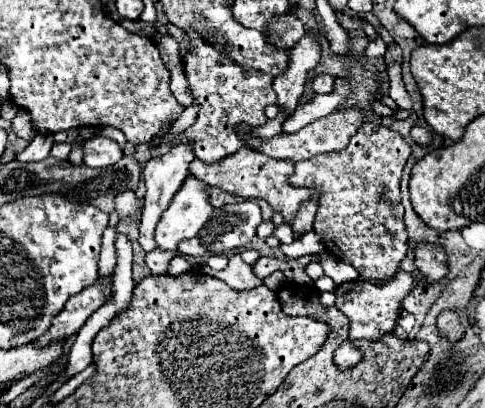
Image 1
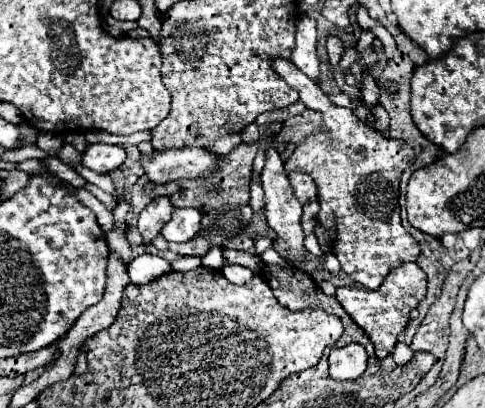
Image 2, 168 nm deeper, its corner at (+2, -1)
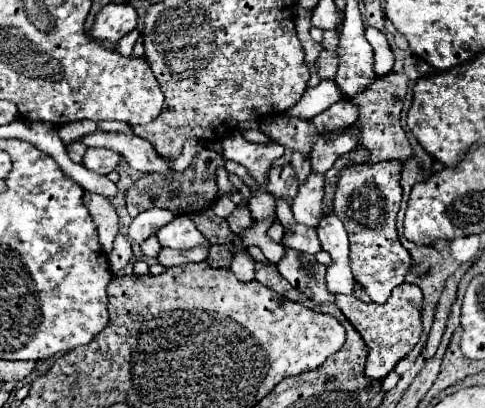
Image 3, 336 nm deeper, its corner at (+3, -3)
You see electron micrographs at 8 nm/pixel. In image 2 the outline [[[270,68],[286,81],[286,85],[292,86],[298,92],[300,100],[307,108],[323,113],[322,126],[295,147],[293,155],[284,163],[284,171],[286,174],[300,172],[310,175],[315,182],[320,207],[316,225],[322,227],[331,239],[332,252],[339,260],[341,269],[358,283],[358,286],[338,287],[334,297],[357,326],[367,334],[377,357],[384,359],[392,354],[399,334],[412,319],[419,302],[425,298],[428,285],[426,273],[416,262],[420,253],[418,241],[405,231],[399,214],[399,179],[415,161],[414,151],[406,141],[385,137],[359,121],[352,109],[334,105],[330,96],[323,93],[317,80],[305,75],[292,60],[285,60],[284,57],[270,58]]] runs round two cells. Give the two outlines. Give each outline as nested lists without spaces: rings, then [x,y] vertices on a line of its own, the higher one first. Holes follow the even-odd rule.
[[[284,57],[270,58],[270,68],[286,81],[286,85],[298,92],[307,108],[323,113],[322,126],[295,147],[293,155],[284,163],[284,171],[286,174],[300,172],[311,176],[317,187],[320,207],[316,225],[322,227],[331,239],[332,252],[339,260],[341,269],[358,285],[369,290],[378,289],[394,267],[405,262],[416,262],[420,253],[418,241],[405,231],[399,214],[399,179],[415,161],[414,151],[406,141],[385,137],[359,121],[352,109],[334,105],[330,96],[323,93],[317,80],[305,75],[292,60],[285,60]]]
[[[405,262],[394,267],[378,289],[369,290],[360,285],[343,286],[336,289],[334,297],[357,326],[367,334],[377,357],[384,359],[392,354],[399,334],[412,319],[419,302],[425,298],[427,285],[426,273],[417,266],[417,262]]]

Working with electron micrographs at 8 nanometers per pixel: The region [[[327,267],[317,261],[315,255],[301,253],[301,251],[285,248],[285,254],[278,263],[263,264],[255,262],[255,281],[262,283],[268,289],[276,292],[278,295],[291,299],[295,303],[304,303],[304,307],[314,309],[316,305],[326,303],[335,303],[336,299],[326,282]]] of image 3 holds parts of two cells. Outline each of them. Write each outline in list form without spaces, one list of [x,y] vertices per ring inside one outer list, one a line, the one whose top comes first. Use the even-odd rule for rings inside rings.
[[[285,248],[285,254],[275,263],[280,275],[305,298],[316,305],[335,303],[336,299],[326,282],[327,267],[317,261],[315,255]]]
[[[255,262],[255,281],[262,283],[268,289],[276,292],[278,295],[291,299],[295,303],[304,303],[304,307],[314,309],[314,303],[310,299],[305,298],[304,294],[300,294],[298,290],[294,289],[282,275],[277,271],[275,264],[263,264]]]

